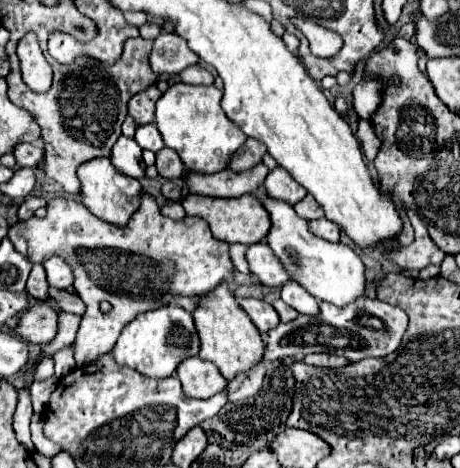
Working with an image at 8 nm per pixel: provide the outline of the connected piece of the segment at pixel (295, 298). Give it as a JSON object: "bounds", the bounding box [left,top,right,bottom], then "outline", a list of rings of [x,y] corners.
{"bounds":[281,280,319,316],"outline":[[[289,280],[283,288],[281,288],[281,300],[285,300],[291,308],[295,308],[301,314],[309,314],[309,316],[317,316],[319,310],[319,302],[297,282]]]}

